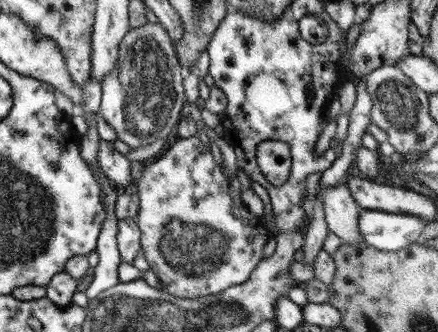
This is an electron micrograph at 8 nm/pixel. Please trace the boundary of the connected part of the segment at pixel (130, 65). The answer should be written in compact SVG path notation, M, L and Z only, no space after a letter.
M146 23L139 27L131 27L120 41L118 61L112 70L104 75L104 80L101 82L100 115L108 121L108 125L112 125L112 130L116 131L118 138L133 149L149 146L159 138L166 138L172 128L179 124L182 118L180 110L186 101L184 87L182 87L184 76L185 72L178 61L174 42L160 23Z

